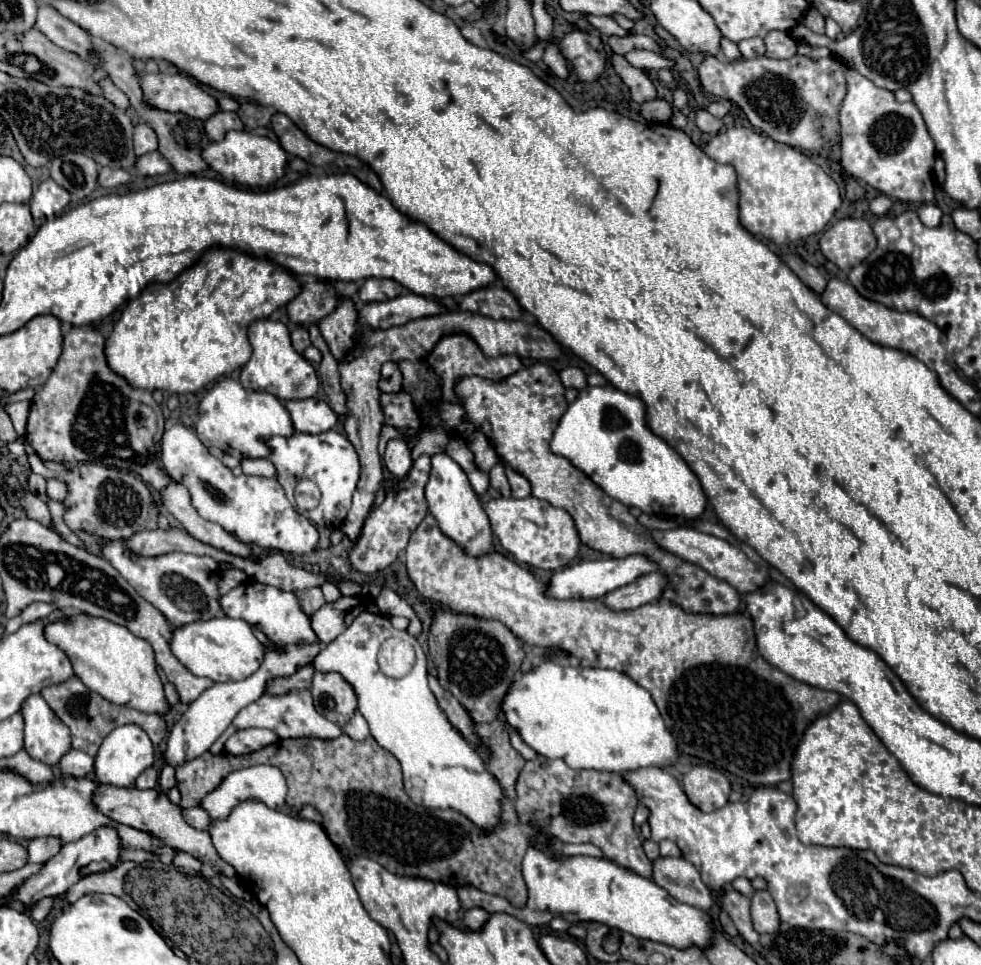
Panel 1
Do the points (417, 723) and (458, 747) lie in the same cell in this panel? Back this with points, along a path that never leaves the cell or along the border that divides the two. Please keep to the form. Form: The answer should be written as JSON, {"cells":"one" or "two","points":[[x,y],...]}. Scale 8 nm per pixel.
{"cells":"one","points":[[436,735]]}

